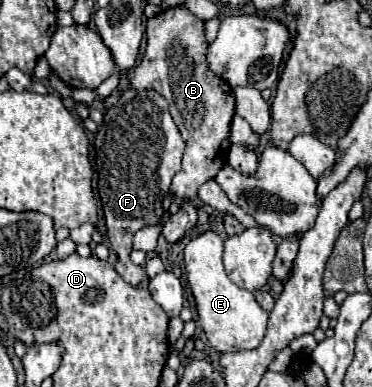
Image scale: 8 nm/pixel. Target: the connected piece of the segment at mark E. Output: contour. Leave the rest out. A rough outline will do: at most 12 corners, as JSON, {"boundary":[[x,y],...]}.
{"boundary":[[207,231],[185,247],[199,325],[217,353],[257,349],[269,313],[223,269]]}

